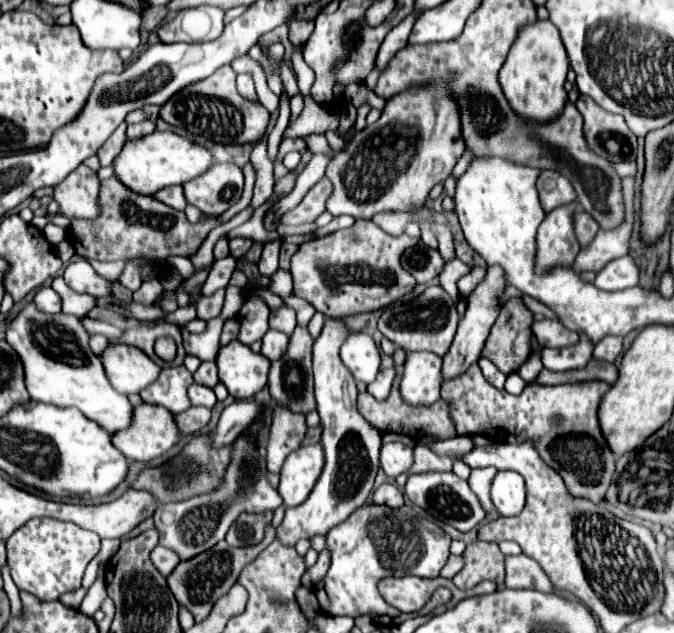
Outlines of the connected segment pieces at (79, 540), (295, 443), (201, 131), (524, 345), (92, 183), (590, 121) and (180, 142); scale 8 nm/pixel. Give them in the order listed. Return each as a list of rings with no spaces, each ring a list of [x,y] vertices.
[[[34,518],[6,540],[8,564],[16,586],[44,602],[58,600],[62,594],[80,588],[82,574],[98,550],[100,538],[94,532],[56,518]]]
[[[272,404],[272,420],[268,428],[268,470],[280,472],[286,456],[300,448],[300,440],[306,434],[306,416],[292,414],[280,404]]]
[[[222,66],[212,76],[176,92],[176,96],[160,108],[160,118],[172,126],[186,128],[192,134],[212,138],[220,144],[254,144],[266,134],[270,112],[262,104],[244,100],[236,90],[236,72],[230,66]]]
[[[512,298],[500,308],[500,316],[482,348],[482,358],[488,358],[500,372],[510,374],[518,370],[532,354],[532,312],[524,306],[522,298]]]
[[[80,164],[68,178],[64,178],[56,190],[54,200],[60,204],[60,212],[66,218],[96,218],[98,216],[98,188],[100,180],[96,172]]]
[[[580,94],[576,108],[584,116],[584,138],[588,138],[588,148],[592,148],[592,152],[610,162],[636,160],[636,136],[622,116],[606,112],[584,94]]]
[[[152,132],[148,136],[128,140],[112,162],[114,176],[128,186],[132,192],[138,194],[154,194],[164,186],[174,186],[174,184],[184,184],[202,172],[206,172],[212,166],[212,154],[200,146],[190,142],[188,138],[182,138],[174,132]]]

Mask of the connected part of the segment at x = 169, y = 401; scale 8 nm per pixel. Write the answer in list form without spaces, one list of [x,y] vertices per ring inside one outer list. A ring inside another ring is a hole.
[[[176,366],[176,370],[162,370],[158,380],[154,380],[148,388],[144,388],[144,392],[140,392],[140,398],[144,402],[160,404],[172,414],[178,414],[190,408],[186,390],[192,382],[192,374],[184,366]]]

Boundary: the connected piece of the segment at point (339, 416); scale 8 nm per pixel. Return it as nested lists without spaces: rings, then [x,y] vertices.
[[[328,318],[324,322],[322,334],[314,342],[314,394],[316,408],[324,426],[322,446],[326,454],[326,466],[308,500],[300,506],[286,508],[286,516],[276,528],[276,538],[288,548],[296,546],[296,542],[302,538],[310,540],[316,534],[328,534],[330,528],[342,524],[354,510],[358,510],[368,500],[374,488],[374,478],[380,468],[382,434],[358,412],[356,380],[340,360],[340,344],[346,340],[346,336],[350,336],[350,330],[344,320]]]

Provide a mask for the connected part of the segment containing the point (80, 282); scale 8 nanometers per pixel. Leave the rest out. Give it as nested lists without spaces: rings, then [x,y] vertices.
[[[76,260],[66,266],[63,274],[64,281],[77,293],[90,294],[94,298],[110,296],[110,282],[94,272],[88,260]]]

